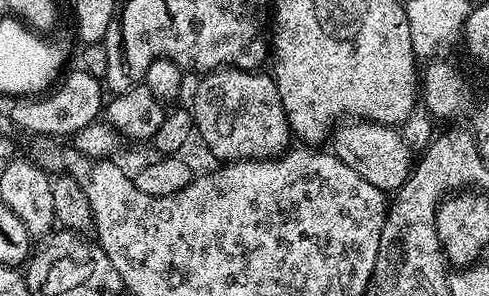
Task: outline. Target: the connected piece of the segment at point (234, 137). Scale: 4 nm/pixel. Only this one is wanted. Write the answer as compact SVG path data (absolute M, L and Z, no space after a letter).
M220 67L200 76L189 110L197 137L207 144L216 162L269 161L286 153L293 141L281 103L281 95L270 72Z

